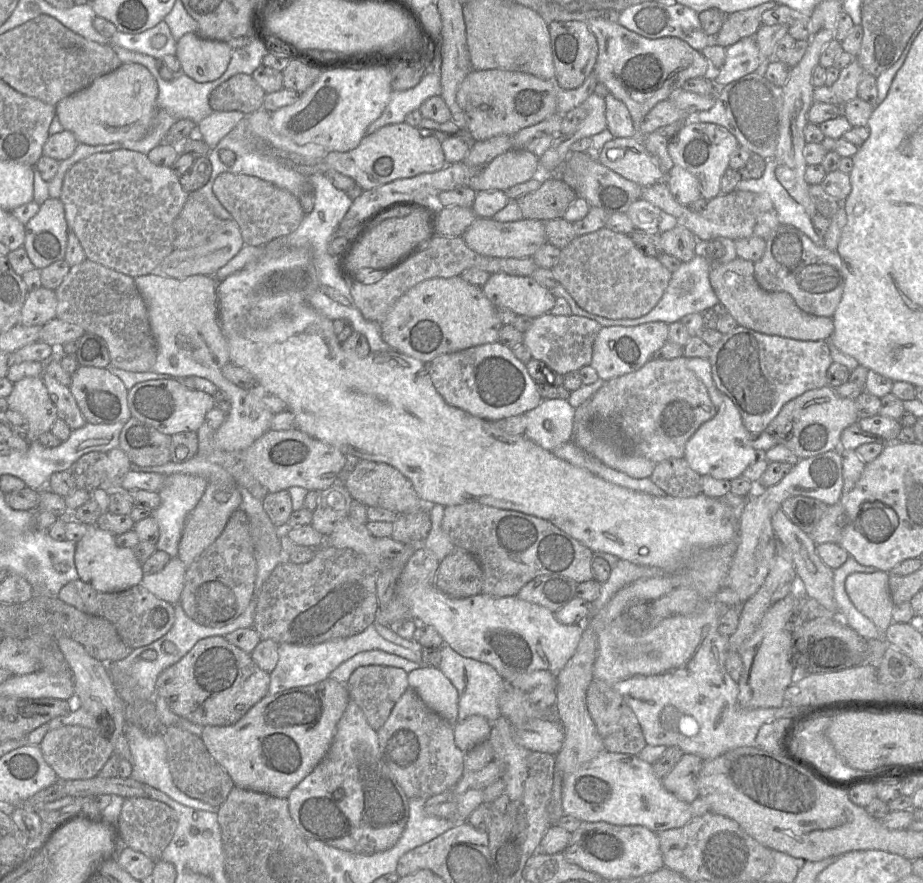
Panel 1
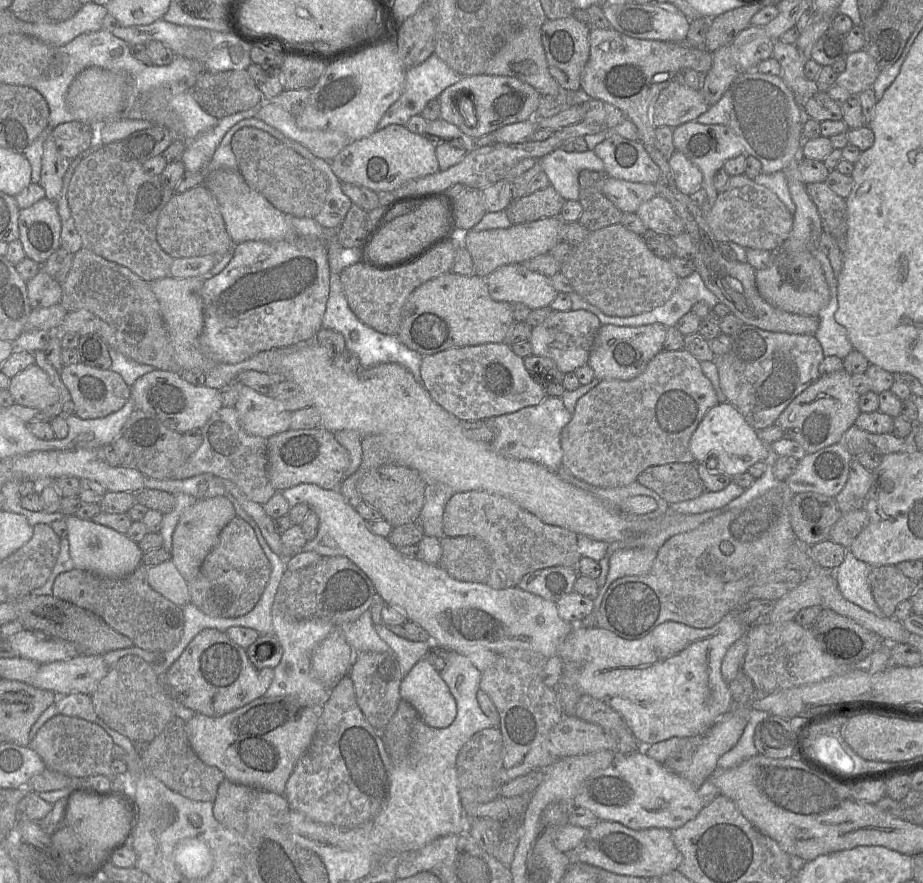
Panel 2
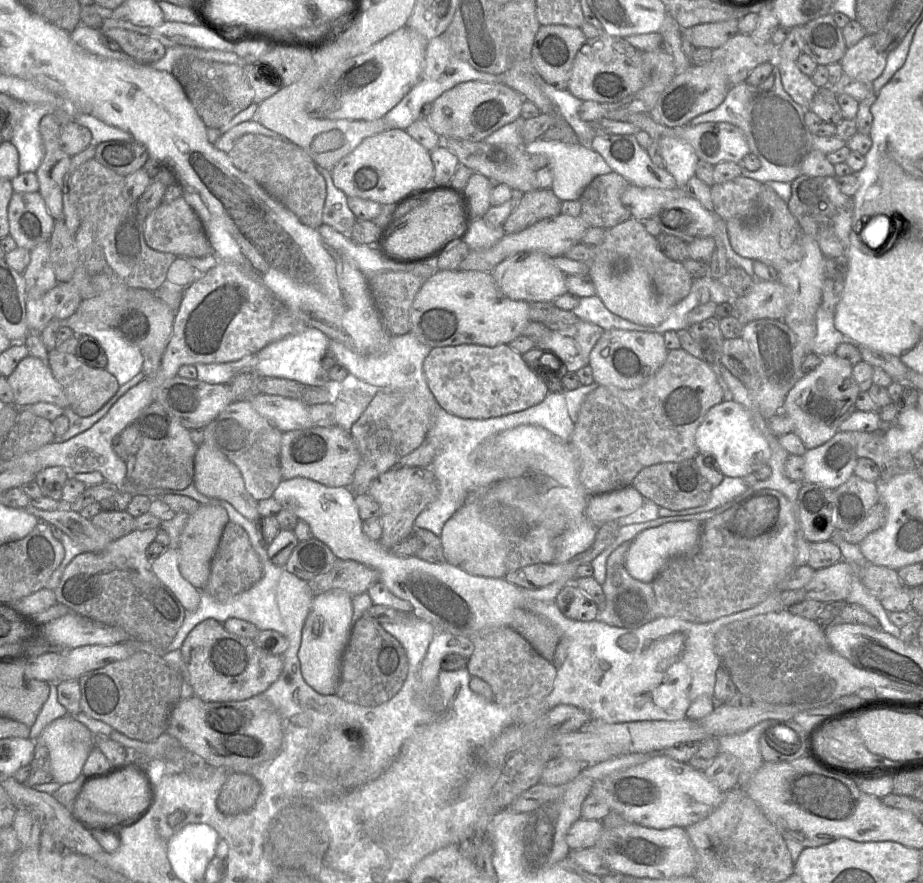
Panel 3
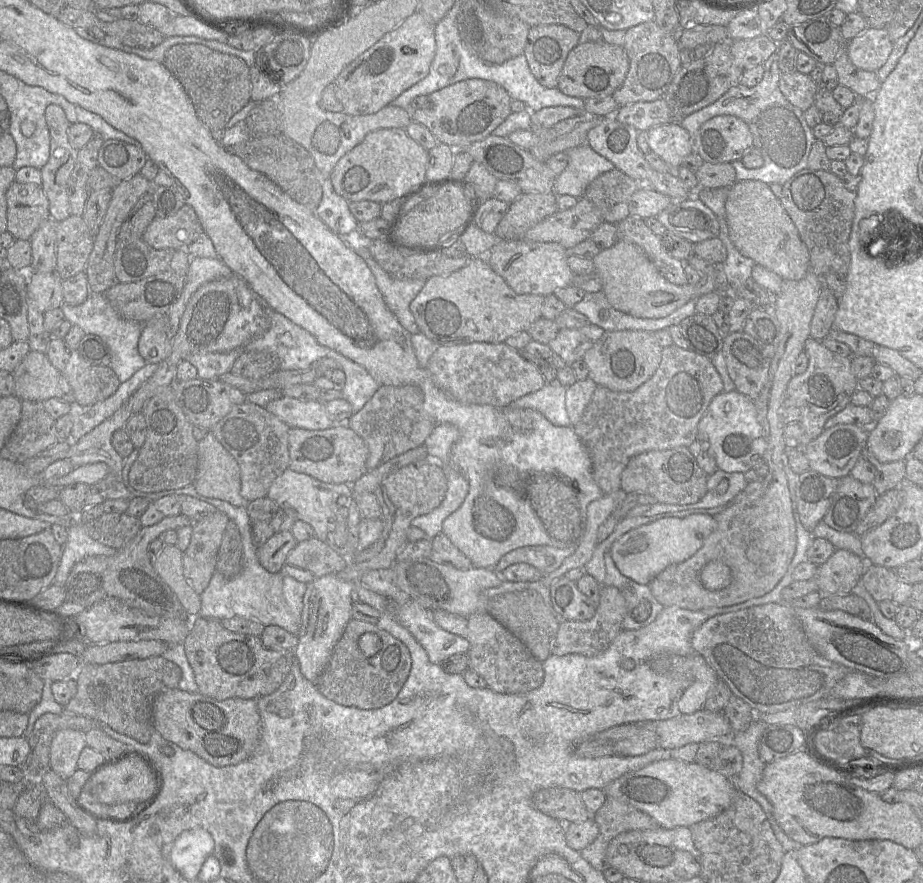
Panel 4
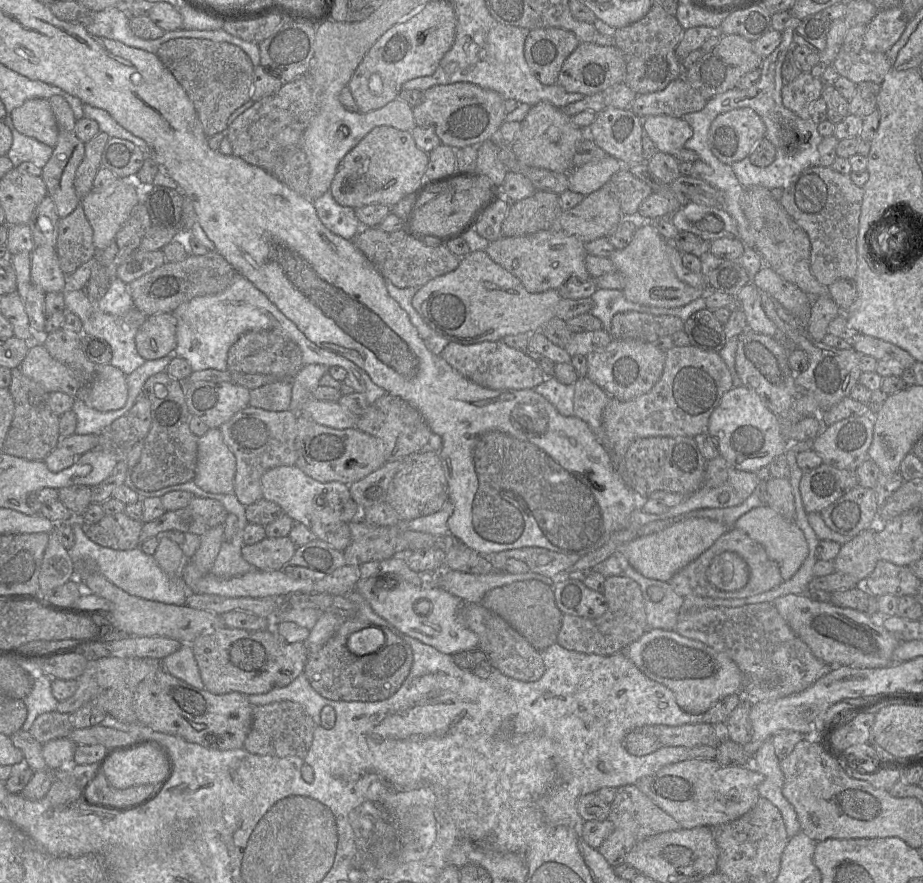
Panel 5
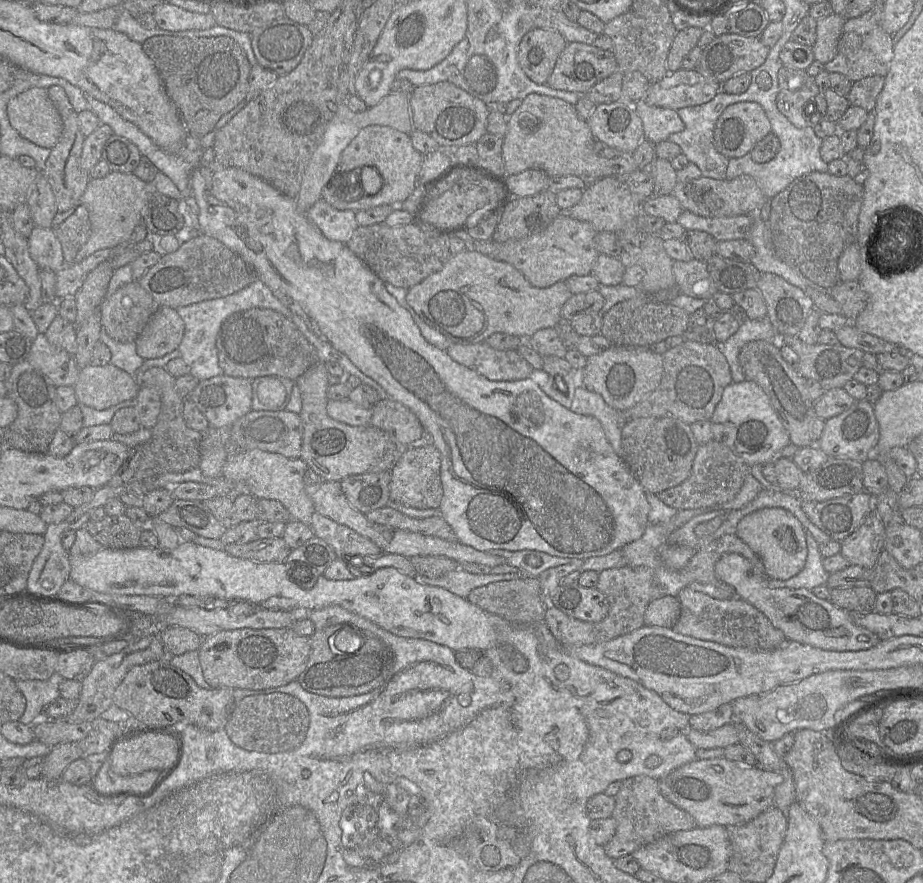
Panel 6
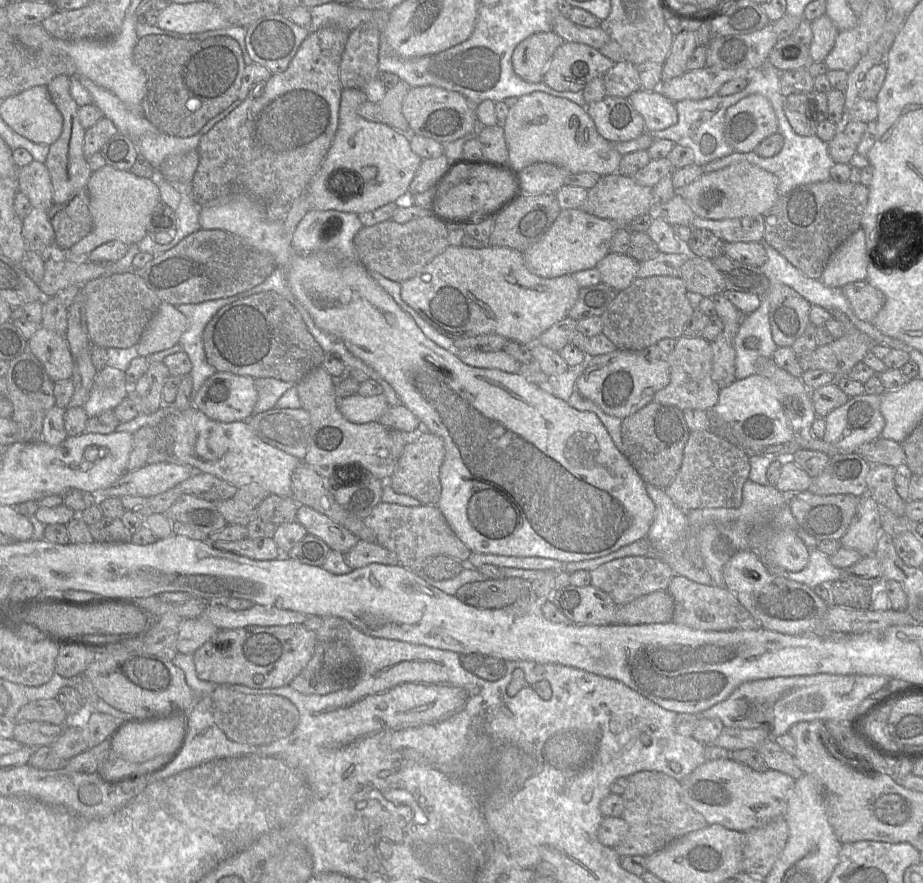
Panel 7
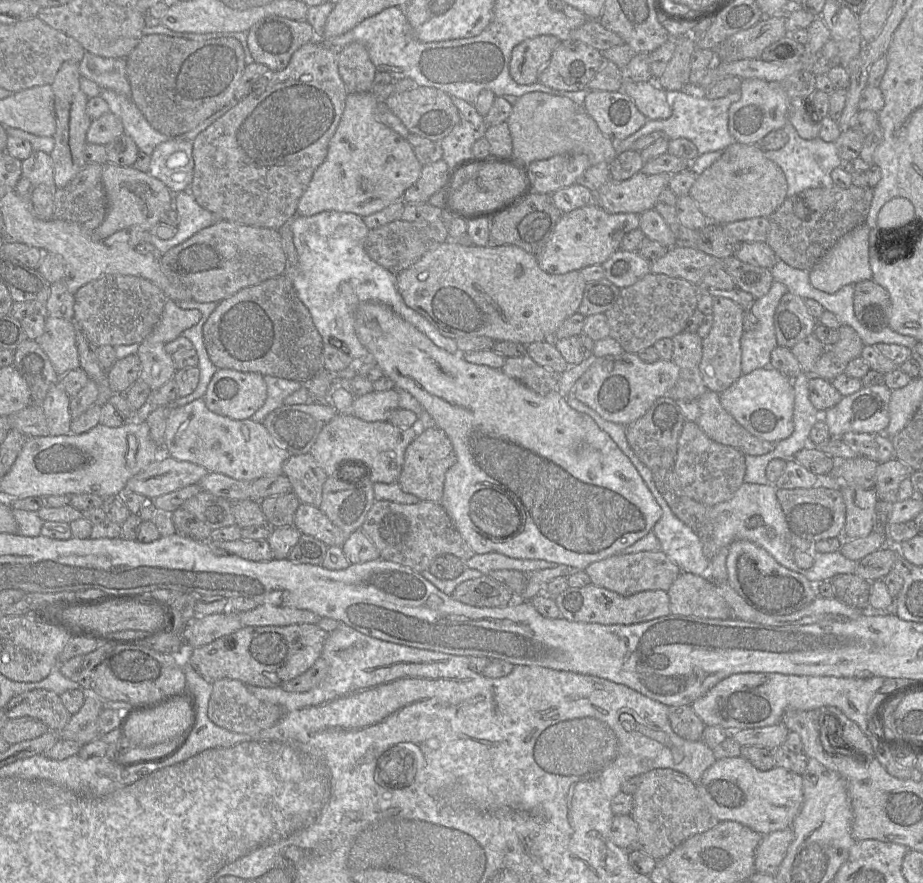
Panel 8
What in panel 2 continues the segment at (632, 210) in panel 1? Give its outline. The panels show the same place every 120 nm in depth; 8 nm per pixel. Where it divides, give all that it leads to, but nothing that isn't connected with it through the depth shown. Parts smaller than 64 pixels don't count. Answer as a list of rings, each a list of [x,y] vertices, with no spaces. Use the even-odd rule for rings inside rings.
[[[660,195],[642,203],[636,214],[649,230],[665,233],[670,237],[685,231],[683,221],[670,202]]]

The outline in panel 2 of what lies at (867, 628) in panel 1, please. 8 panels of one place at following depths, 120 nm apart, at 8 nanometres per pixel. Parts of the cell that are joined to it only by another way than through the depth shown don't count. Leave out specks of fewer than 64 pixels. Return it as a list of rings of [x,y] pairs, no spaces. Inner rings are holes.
[[[846,549],[843,563],[834,570],[839,591],[845,599],[877,617],[885,617],[876,604],[868,582],[871,566]]]

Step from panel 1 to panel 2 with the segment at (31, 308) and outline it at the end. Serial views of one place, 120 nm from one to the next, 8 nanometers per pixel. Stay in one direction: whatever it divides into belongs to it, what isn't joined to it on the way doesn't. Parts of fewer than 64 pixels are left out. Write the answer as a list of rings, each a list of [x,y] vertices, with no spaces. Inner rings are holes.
[[[40,267],[39,272],[26,282],[27,294],[32,309],[50,307],[61,302],[61,283],[53,279]]]

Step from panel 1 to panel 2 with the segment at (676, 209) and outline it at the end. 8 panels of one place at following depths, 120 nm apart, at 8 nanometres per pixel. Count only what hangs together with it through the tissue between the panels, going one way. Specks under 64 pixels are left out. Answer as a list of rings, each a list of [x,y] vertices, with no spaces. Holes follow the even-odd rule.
[[[745,174],[730,176],[725,188],[718,192],[712,209],[706,214],[707,225],[719,243],[736,243],[744,248],[775,252],[791,232],[793,214],[778,196]]]

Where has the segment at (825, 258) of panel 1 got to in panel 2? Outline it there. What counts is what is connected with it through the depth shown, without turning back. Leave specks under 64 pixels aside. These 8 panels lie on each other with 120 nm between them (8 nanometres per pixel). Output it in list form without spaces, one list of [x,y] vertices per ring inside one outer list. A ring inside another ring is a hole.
[[[777,250],[770,264],[756,270],[755,282],[760,295],[772,306],[789,313],[817,316],[830,299],[830,289],[821,264],[810,252],[788,253]]]

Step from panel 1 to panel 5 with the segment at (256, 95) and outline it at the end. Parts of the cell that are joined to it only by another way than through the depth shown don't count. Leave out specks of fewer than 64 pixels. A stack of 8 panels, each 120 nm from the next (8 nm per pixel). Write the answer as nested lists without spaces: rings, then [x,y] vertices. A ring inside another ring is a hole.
[[[175,38],[163,43],[156,55],[186,91],[207,137],[226,131],[229,116],[251,99],[254,66],[234,44]]]

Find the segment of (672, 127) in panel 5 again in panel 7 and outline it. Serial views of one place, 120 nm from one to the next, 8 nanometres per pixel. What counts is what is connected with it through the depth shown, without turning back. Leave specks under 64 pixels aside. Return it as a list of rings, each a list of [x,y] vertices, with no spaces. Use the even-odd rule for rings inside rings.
[[[639,89],[633,92],[628,99],[643,117],[646,132],[664,130],[678,121],[675,103],[658,89],[652,91]]]

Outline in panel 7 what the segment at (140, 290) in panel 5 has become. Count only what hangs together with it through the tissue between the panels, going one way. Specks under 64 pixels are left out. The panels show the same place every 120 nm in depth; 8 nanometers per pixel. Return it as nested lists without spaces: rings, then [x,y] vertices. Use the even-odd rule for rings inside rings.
[[[212,229],[198,231],[182,239],[170,250],[154,257],[140,272],[147,286],[160,298],[174,306],[180,304],[198,304],[234,296],[261,284],[276,269],[273,257],[242,241],[239,237],[224,230]]]

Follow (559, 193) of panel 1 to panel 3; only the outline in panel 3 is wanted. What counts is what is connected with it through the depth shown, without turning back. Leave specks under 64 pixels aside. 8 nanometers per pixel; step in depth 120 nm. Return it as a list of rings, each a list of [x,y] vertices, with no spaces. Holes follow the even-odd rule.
[[[551,188],[526,192],[519,204],[503,223],[506,234],[520,232],[548,217],[561,213],[562,201]]]

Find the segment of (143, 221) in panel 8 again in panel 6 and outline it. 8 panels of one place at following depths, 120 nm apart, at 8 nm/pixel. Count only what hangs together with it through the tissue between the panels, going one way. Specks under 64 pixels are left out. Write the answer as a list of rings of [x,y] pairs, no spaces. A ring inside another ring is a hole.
[[[111,171],[103,178],[90,179],[80,201],[89,212],[91,235],[77,253],[75,262],[80,263],[99,250],[112,249],[127,243],[136,226],[143,222],[143,210],[150,193],[150,185],[133,173]]]

